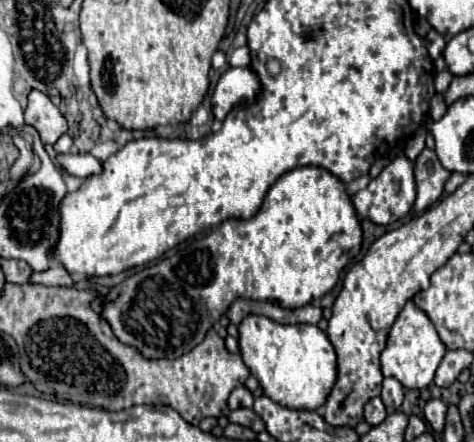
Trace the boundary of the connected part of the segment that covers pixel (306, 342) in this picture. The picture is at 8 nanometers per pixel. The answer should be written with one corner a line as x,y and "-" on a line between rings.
249,314
249,318
243,318
239,324
239,348
243,362
273,402
299,410
317,410
327,402
337,380
337,358
327,334
317,326
285,326
265,316

